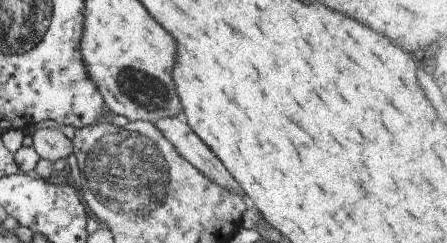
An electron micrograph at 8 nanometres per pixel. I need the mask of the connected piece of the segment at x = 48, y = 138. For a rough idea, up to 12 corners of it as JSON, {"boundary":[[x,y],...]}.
{"boundary":[[40,125],[31,147],[40,159],[67,158],[73,144],[54,126]]}

